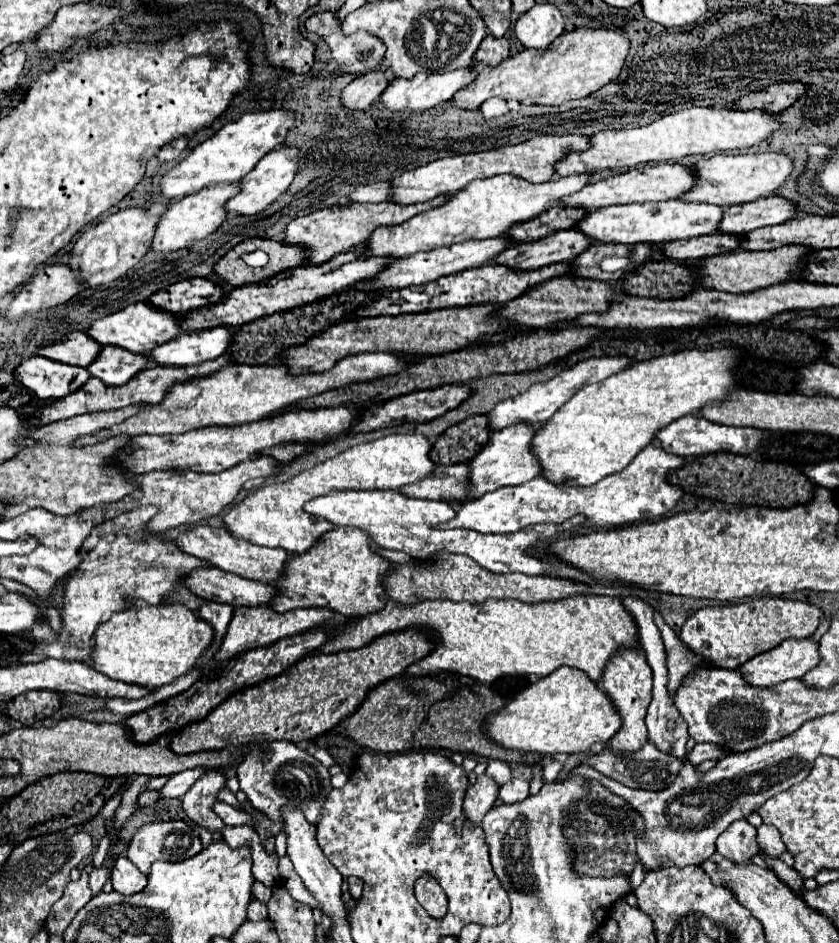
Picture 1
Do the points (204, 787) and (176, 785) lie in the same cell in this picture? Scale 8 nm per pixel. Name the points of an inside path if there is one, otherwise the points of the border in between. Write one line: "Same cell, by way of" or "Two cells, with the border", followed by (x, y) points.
Two cells, with the border (180, 799), (206, 771)

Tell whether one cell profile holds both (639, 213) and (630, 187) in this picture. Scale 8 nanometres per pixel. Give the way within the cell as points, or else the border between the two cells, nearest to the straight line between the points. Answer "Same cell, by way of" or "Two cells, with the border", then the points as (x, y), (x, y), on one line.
Two cells, with the border (589, 212), (599, 210), (599, 208), (614, 205), (625, 205), (634, 203), (644, 204), (645, 202), (662, 202), (667, 200), (681, 199)

